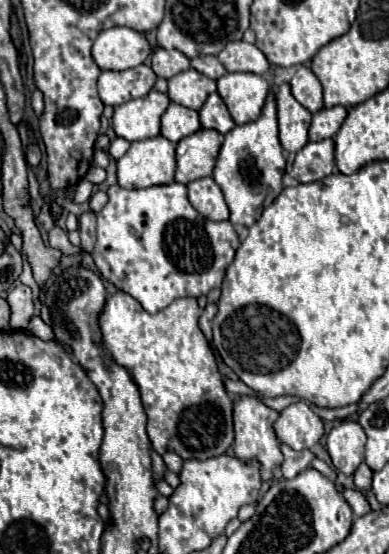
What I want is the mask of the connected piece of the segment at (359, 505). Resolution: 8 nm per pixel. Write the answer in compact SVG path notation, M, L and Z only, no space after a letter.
M344 488L342 496L346 498L346 502L354 508L354 516L364 516L370 512L370 504L366 500L366 496L360 490L352 490L352 488Z

